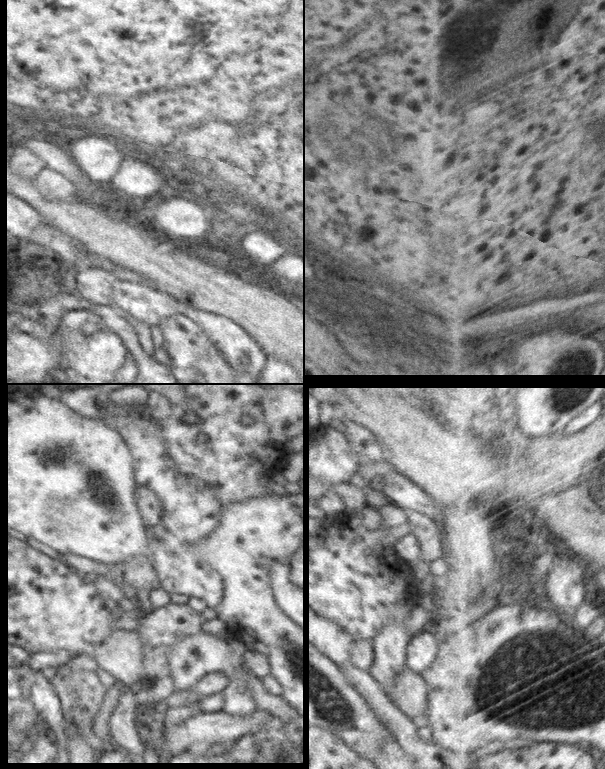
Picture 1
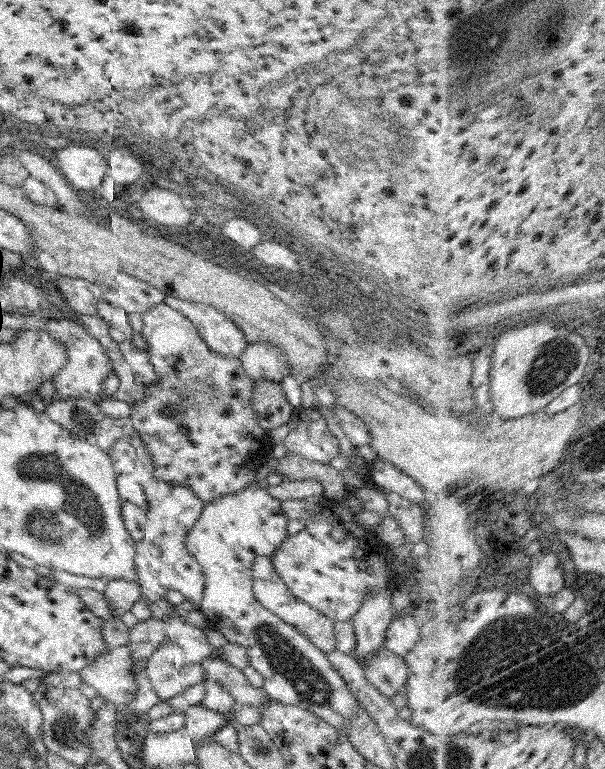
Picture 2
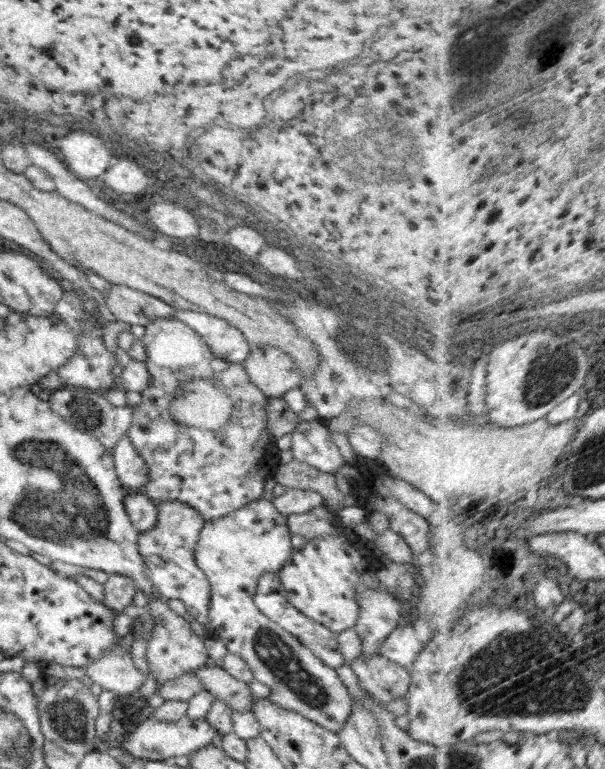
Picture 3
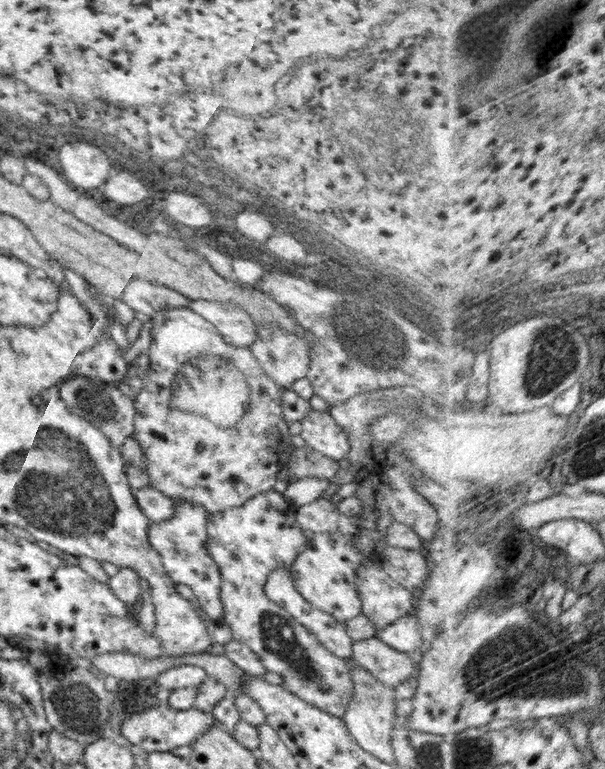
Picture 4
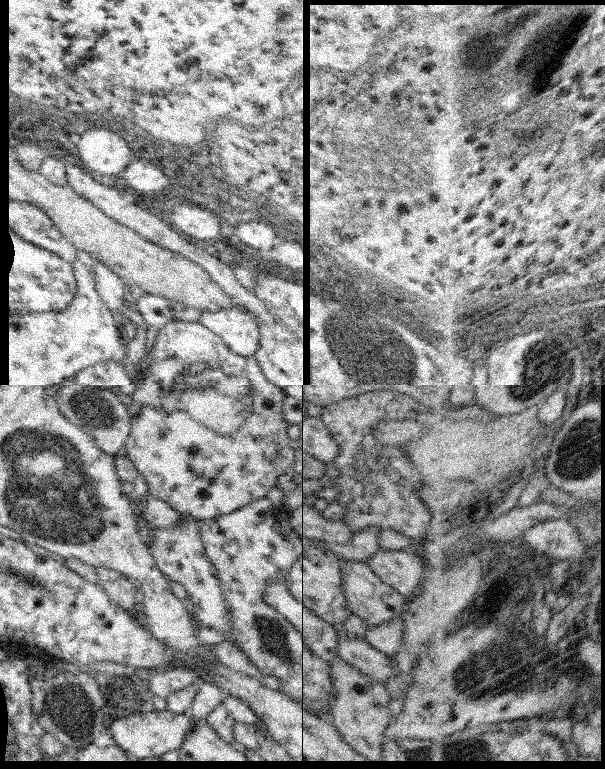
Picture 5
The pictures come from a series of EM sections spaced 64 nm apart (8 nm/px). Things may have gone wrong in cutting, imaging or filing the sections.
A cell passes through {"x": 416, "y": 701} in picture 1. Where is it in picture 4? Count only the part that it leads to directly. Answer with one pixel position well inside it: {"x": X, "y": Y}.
{"x": 392, "y": 668}

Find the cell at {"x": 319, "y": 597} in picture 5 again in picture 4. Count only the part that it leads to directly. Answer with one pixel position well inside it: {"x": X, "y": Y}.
{"x": 325, "y": 573}

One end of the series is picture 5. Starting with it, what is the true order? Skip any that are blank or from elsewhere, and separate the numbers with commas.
5, 4, 3, 2, 1

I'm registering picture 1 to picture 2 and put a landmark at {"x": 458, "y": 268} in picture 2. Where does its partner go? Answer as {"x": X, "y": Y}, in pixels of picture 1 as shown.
{"x": 474, "y": 273}

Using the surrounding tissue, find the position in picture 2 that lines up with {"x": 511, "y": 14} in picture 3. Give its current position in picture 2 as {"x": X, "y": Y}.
{"x": 510, "y": 3}

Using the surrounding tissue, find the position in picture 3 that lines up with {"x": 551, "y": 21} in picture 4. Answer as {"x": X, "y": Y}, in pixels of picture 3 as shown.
{"x": 545, "y": 33}

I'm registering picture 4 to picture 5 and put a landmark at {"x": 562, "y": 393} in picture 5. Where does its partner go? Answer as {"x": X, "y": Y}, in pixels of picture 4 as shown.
{"x": 572, "y": 389}

